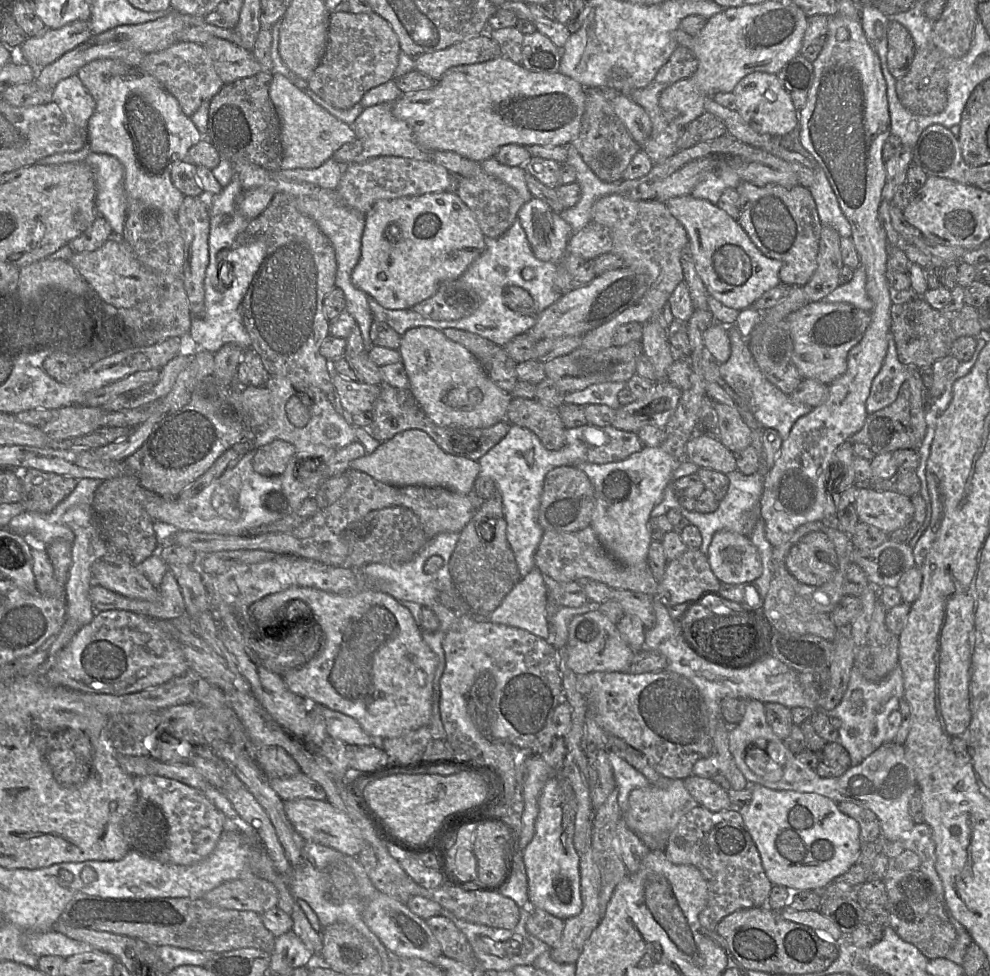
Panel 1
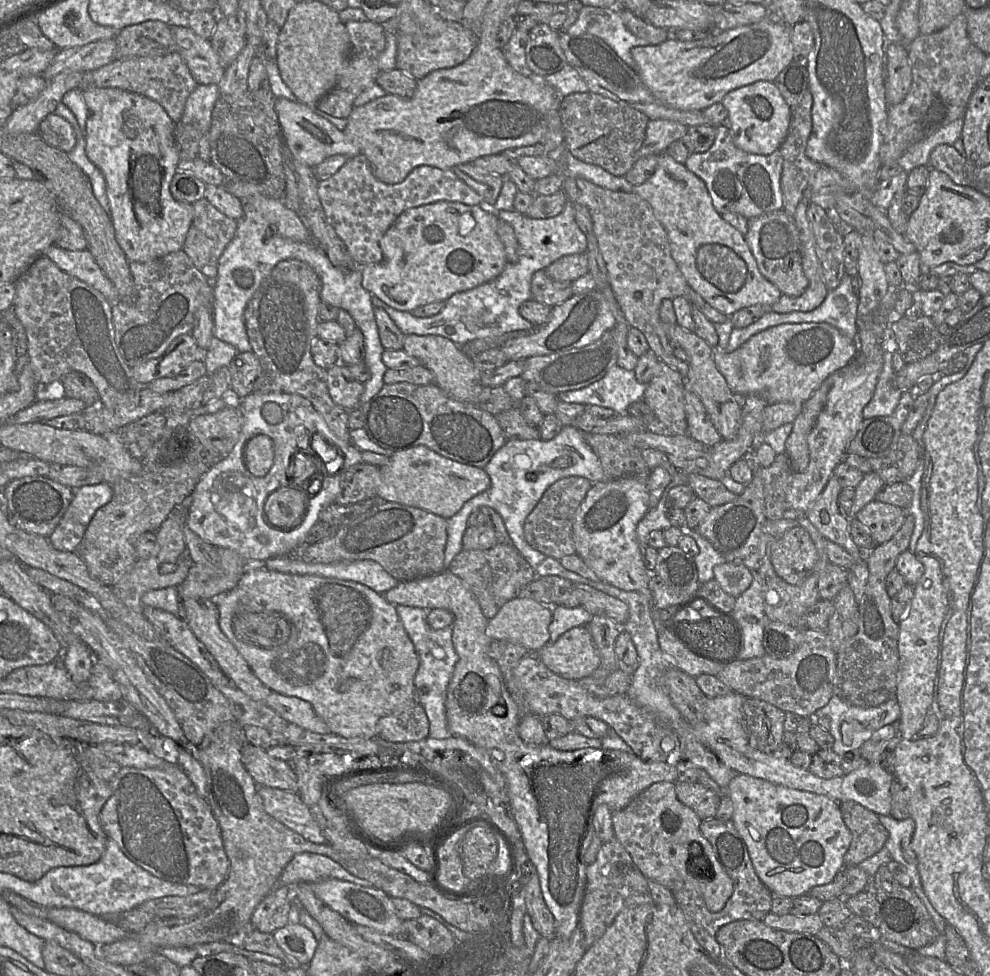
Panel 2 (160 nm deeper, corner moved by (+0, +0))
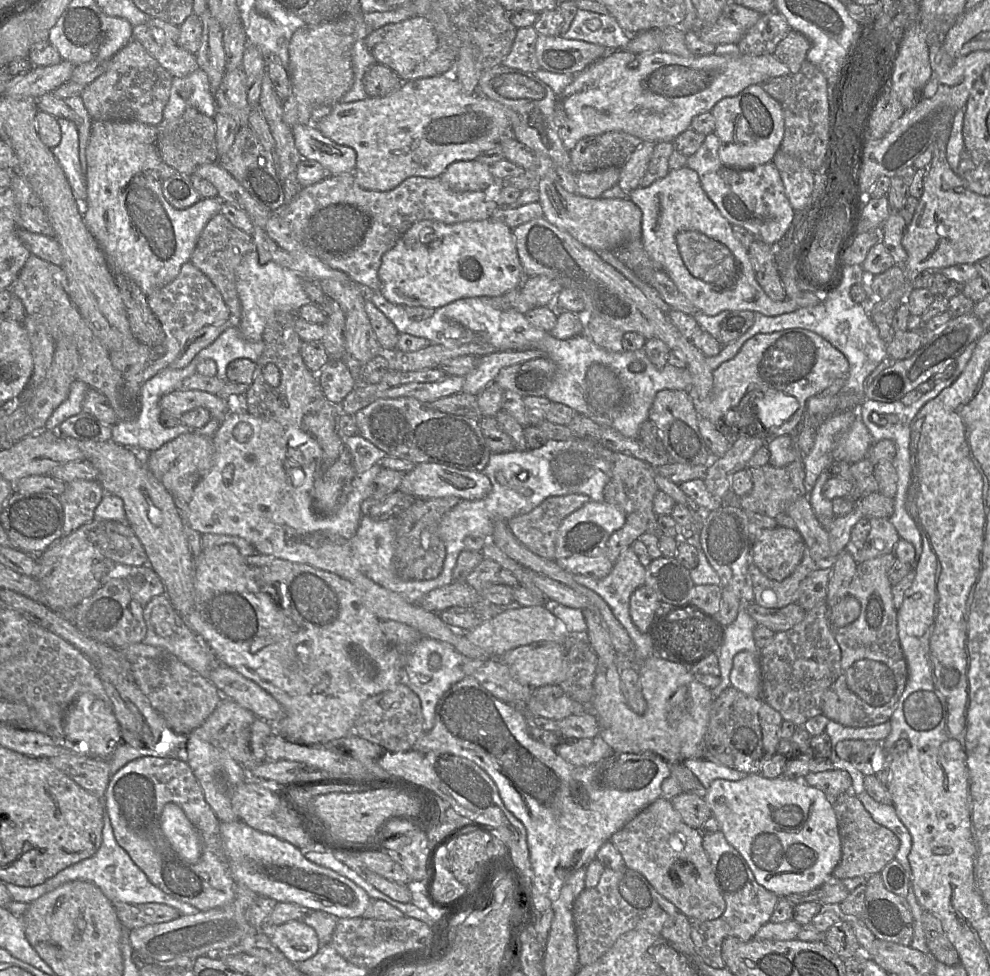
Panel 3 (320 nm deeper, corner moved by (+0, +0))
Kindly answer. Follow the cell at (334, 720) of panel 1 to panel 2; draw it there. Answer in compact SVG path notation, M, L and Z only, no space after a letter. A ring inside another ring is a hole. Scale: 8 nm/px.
M271 692L264 702L284 720L307 731L328 734L326 723L315 713L310 703L296 697Z

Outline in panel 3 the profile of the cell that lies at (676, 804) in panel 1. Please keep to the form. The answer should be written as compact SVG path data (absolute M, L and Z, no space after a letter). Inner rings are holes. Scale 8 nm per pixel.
M659 797L615 832L610 840L621 853L626 867L642 874L658 893L690 920L706 921L721 917L726 909L726 903L716 882L709 857L704 850L702 837L699 829L684 823L670 800Z

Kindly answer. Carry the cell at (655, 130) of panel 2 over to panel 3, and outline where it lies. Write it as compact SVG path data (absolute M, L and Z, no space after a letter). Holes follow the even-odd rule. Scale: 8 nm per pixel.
M644 141L621 167L618 184L627 195L640 186L655 145L655 142Z

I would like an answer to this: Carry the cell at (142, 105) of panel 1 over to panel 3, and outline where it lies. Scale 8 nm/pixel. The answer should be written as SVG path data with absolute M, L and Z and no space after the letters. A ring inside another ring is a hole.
M92 120L90 128L89 142L86 149L86 185L87 185L87 199L86 199L86 212L83 217L84 223L98 243L102 250L107 266L114 274L124 274L130 277L142 290L142 292L148 296L156 290L164 287L171 281L173 281L180 272L183 264L190 262L192 253L196 247L198 239L208 221L216 214L221 213L222 201L217 198L202 198L194 205L179 210L174 208L164 197L159 166L164 163L157 149L157 127L144 124L137 121L99 121Z

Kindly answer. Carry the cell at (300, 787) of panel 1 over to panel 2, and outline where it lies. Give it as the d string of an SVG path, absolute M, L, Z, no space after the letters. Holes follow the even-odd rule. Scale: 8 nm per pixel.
M246 741L241 749L241 761L258 787L298 793L298 777L291 763L270 757L265 749Z

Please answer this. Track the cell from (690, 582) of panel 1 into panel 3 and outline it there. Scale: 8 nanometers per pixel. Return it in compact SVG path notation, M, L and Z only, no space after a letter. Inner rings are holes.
M648 586L636 589L630 597L630 617L641 633L647 633L656 609L663 603Z

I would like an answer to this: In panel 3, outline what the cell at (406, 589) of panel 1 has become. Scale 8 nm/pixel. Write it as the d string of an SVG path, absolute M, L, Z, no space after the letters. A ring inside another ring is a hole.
M422 637L407 652L403 653L403 682L421 702L423 731L429 732L434 725L436 706L441 697L465 675L462 669L465 657L451 644Z

